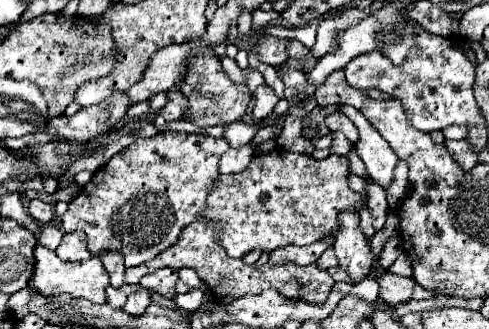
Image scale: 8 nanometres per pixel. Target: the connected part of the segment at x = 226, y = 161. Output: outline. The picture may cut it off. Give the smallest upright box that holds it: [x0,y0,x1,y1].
[220,145,254,173]

